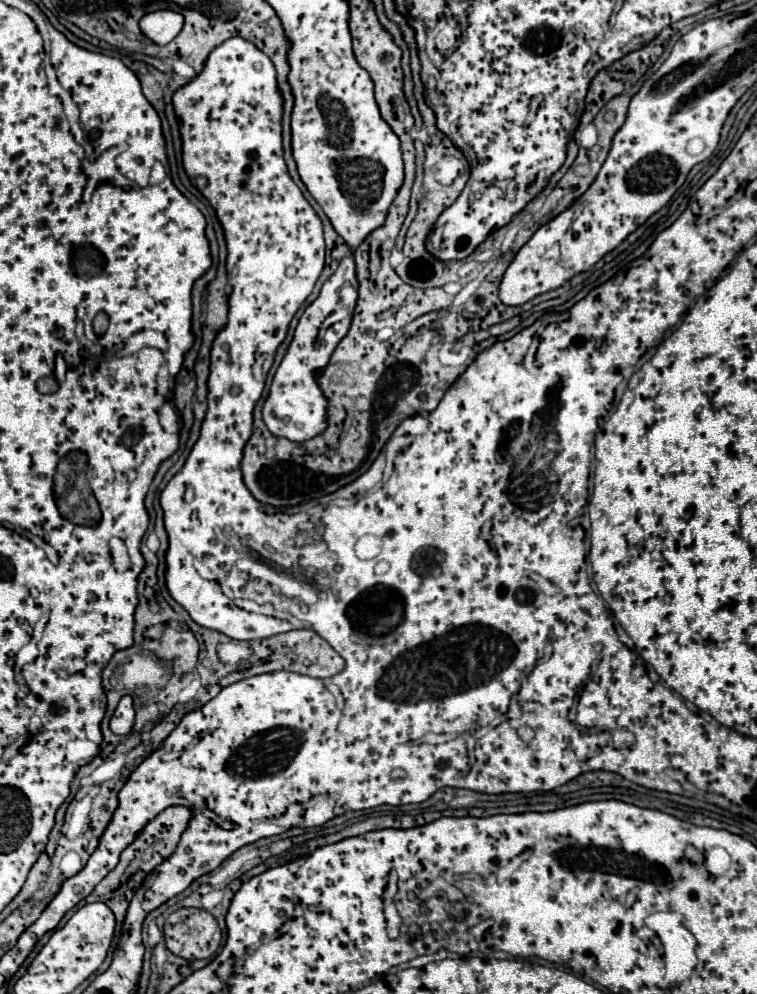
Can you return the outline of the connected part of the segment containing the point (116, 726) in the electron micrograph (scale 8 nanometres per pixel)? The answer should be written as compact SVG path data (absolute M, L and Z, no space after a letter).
M122 696L122 700L118 702L112 718L110 718L110 730L114 734L128 734L132 730L134 724L134 708L132 708L132 698L130 696Z

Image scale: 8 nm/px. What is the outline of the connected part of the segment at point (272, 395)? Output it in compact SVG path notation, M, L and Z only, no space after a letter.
M346 256L338 264L336 272L324 282L318 298L300 316L288 352L272 378L268 398L264 400L262 406L262 418L274 436L282 436L292 442L304 442L314 438L326 428L328 402L316 384L314 370L328 364L336 344L346 336L356 306L356 298L358 280L354 274L354 260L352 256Z

